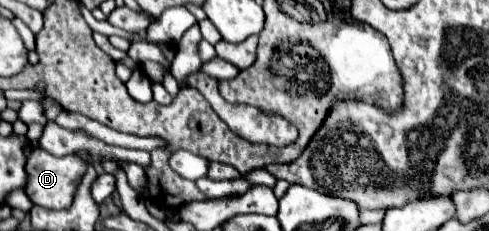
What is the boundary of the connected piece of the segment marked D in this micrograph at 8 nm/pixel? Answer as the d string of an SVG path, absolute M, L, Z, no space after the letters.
M35 148L27 160L27 188L25 194L29 196L29 200L37 206L43 208L65 208L71 206L71 198L73 192L81 180L81 176L85 174L85 162L73 154L69 156L51 156L49 152Z

